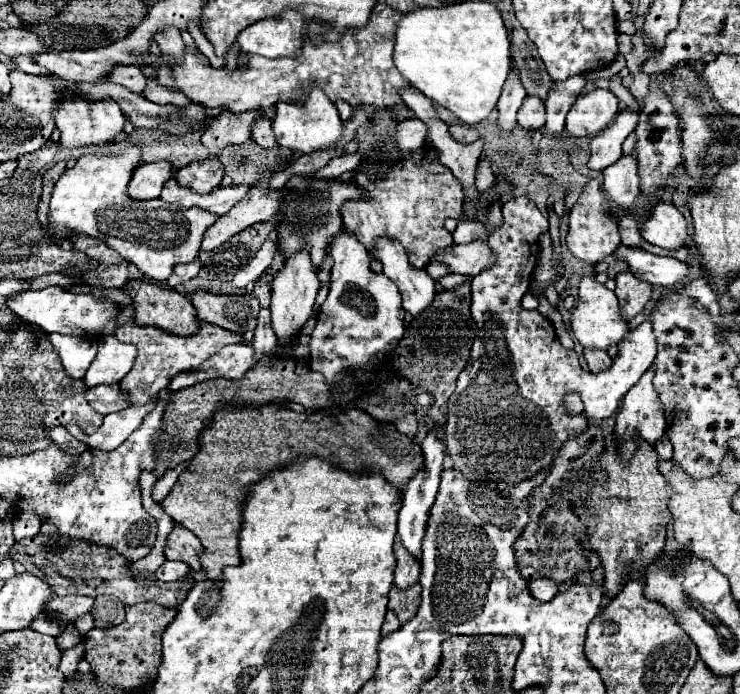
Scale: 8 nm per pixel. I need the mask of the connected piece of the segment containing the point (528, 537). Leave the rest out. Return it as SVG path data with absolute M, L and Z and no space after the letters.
M588 426L588 430L580 438L568 440L560 448L546 480L532 490L528 498L530 522L514 542L518 572L526 582L550 578L560 584L572 580L580 572L590 572L600 566L590 546L590 512L586 508L586 500L596 482L606 478L604 470L600 468L600 456L604 448L606 446L602 430L598 426Z

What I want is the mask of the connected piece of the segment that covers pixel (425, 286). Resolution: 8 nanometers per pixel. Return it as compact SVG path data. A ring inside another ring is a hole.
M380 238L380 242L376 242L376 250L372 250L372 258L382 262L382 272L398 286L406 312L420 316L432 304L438 294L436 280L426 270L410 266L406 250L400 242Z

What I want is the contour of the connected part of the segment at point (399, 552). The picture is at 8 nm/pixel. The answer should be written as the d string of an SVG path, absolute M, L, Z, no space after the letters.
M394 542L394 556L396 556L396 570L394 570L394 586L400 590L406 590L408 586L418 582L420 576L420 564L412 562L412 556L404 550L402 542Z

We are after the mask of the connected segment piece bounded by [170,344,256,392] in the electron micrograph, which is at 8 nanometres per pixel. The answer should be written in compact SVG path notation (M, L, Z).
M230 344L224 346L218 354L214 354L210 360L206 360L198 370L194 372L184 372L178 374L170 382L170 390L182 390L190 388L198 382L212 380L212 378L228 378L228 380L238 380L242 378L252 366L256 364L256 356L250 344Z

